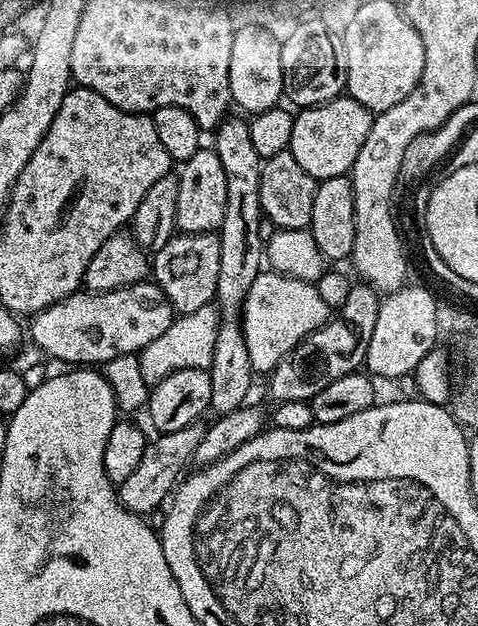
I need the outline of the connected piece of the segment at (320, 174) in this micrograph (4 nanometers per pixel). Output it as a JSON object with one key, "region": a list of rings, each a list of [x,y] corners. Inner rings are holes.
{"region":[[[339,96],[319,106],[307,106],[294,114],[290,151],[296,156],[296,164],[316,180],[349,175],[373,123],[372,112],[349,96]]]}

